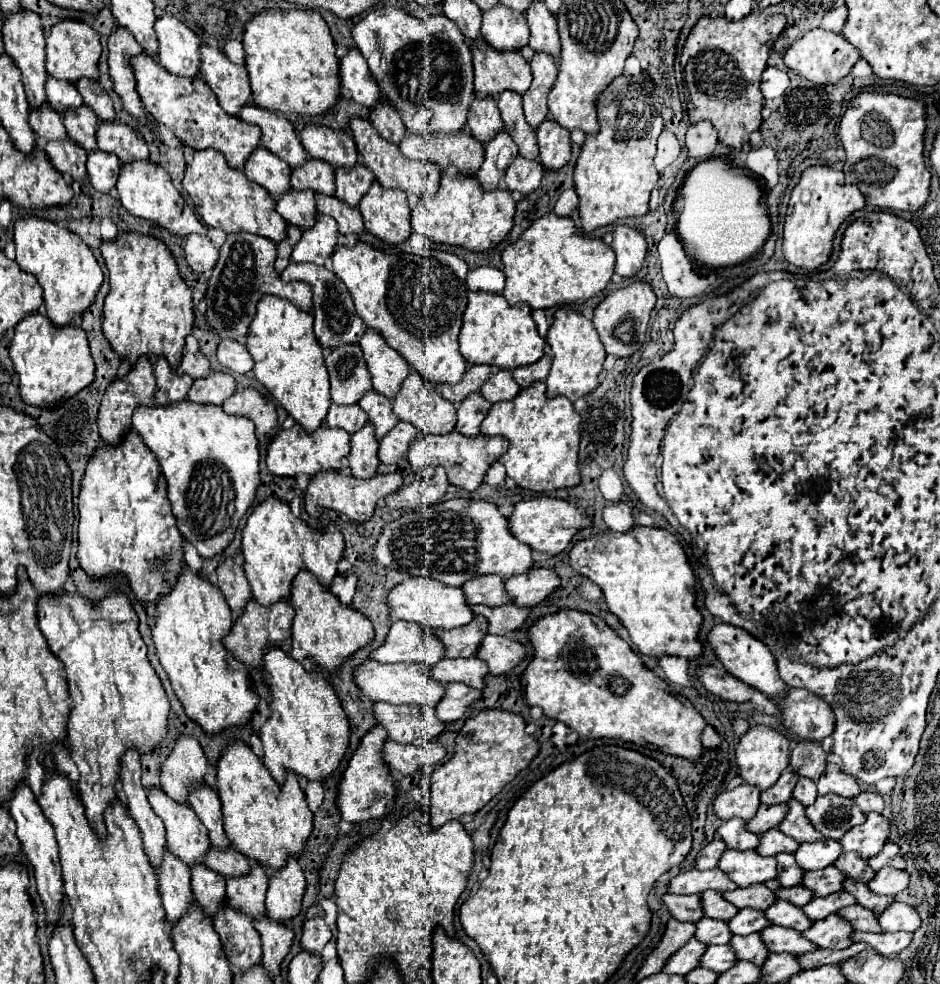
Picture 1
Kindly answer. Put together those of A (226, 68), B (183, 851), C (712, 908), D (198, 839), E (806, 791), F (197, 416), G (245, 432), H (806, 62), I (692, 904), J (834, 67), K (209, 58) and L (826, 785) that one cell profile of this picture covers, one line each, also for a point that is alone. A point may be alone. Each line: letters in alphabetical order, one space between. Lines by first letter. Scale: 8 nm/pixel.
A K
B D
C
E
F G
H J
I
L

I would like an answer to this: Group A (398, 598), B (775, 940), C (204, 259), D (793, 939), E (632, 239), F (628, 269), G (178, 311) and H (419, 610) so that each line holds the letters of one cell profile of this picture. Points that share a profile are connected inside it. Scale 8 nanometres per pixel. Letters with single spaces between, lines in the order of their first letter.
A H
B D
C
E F
G

